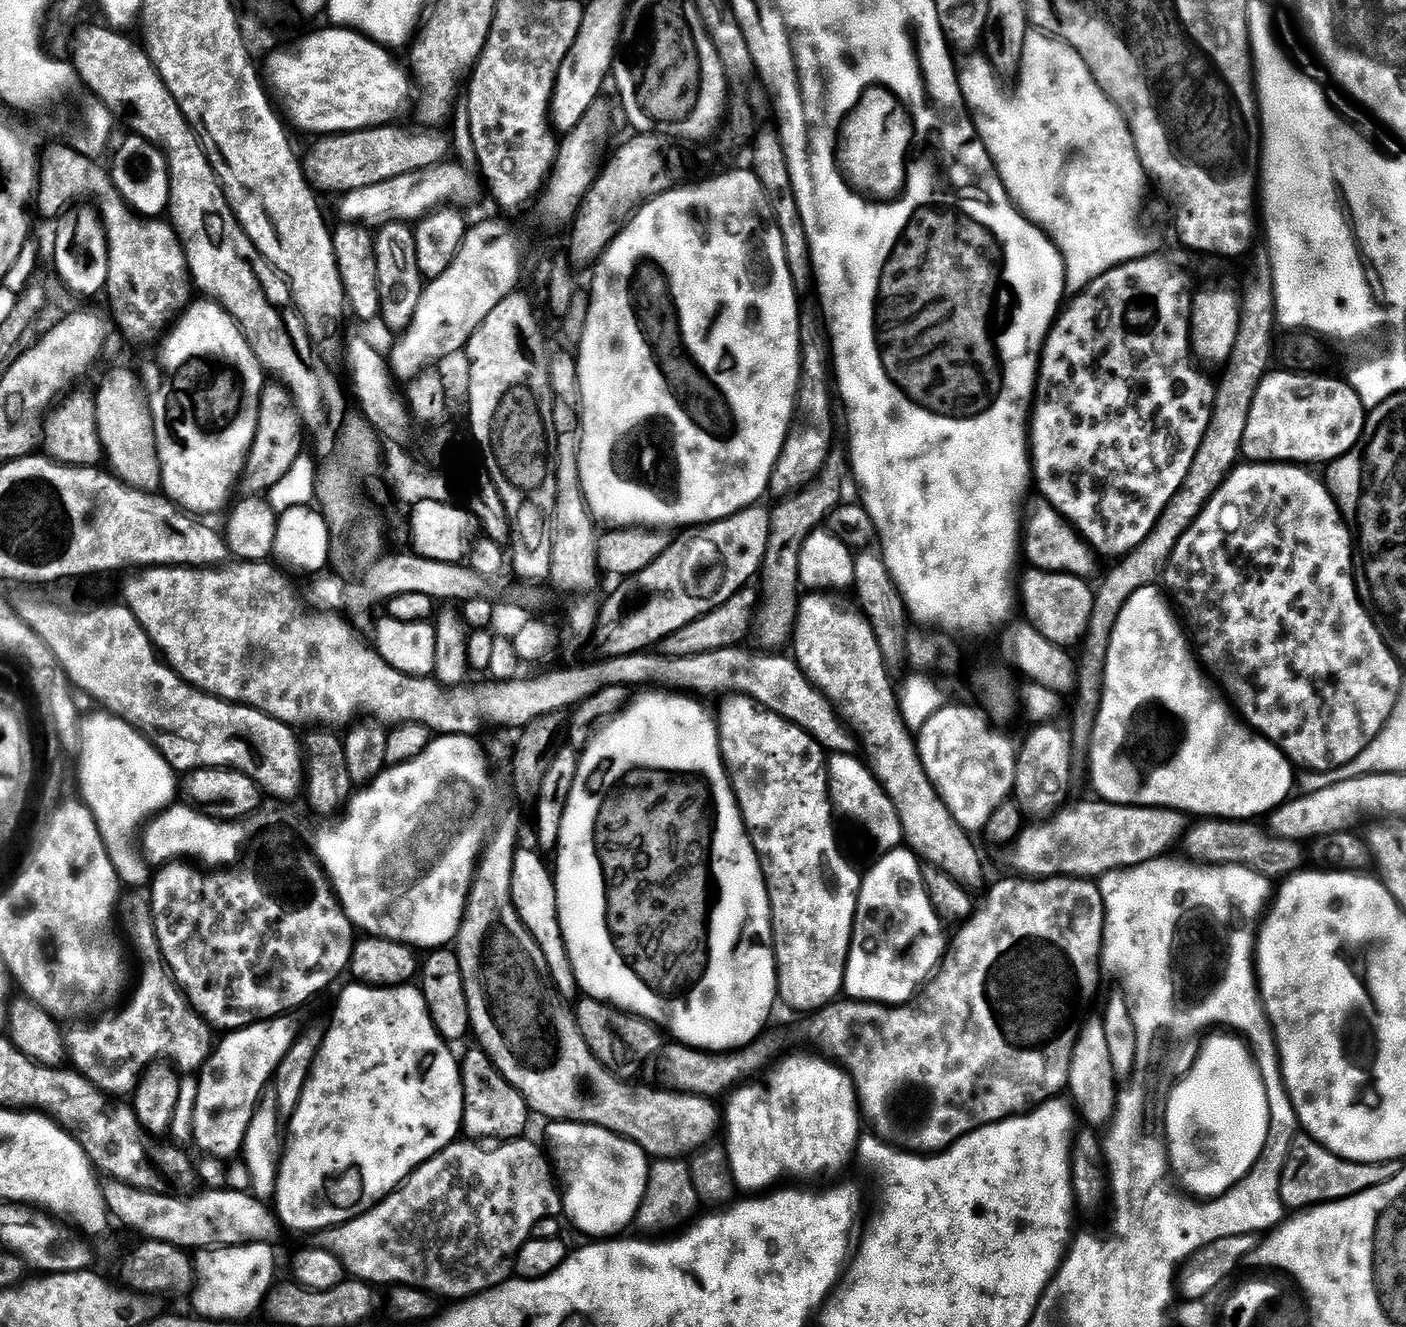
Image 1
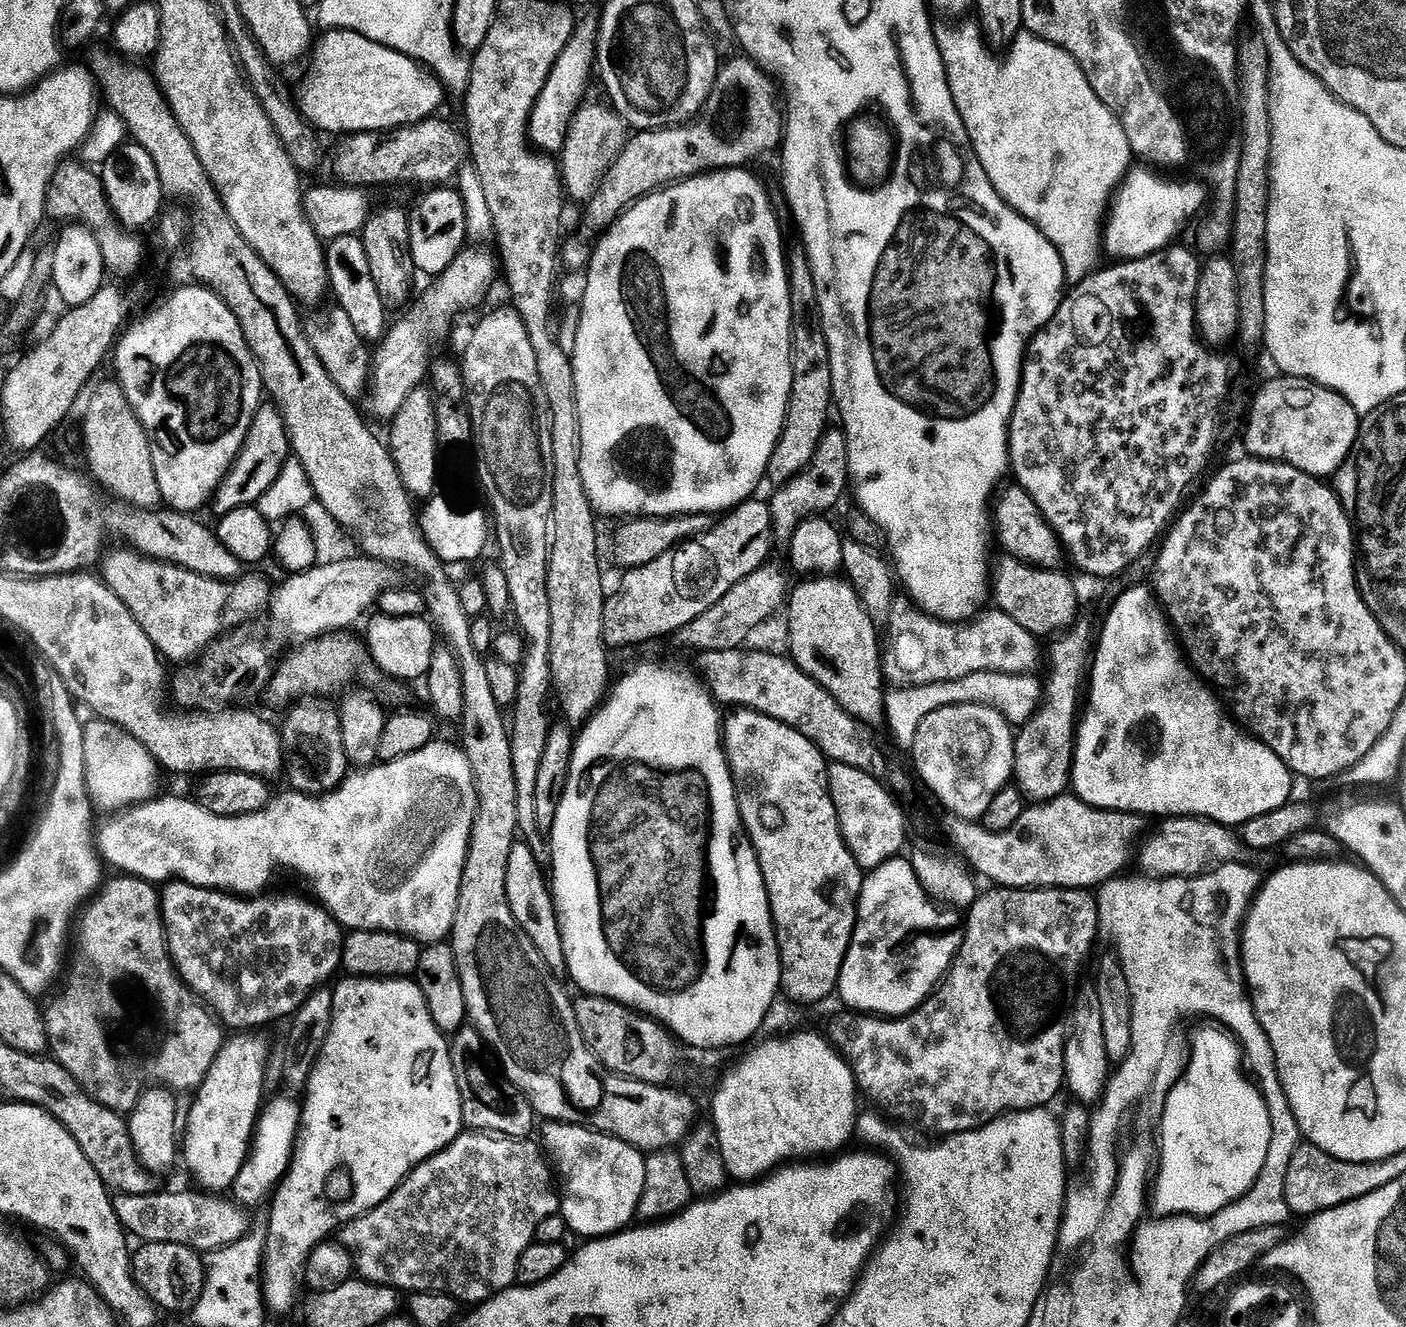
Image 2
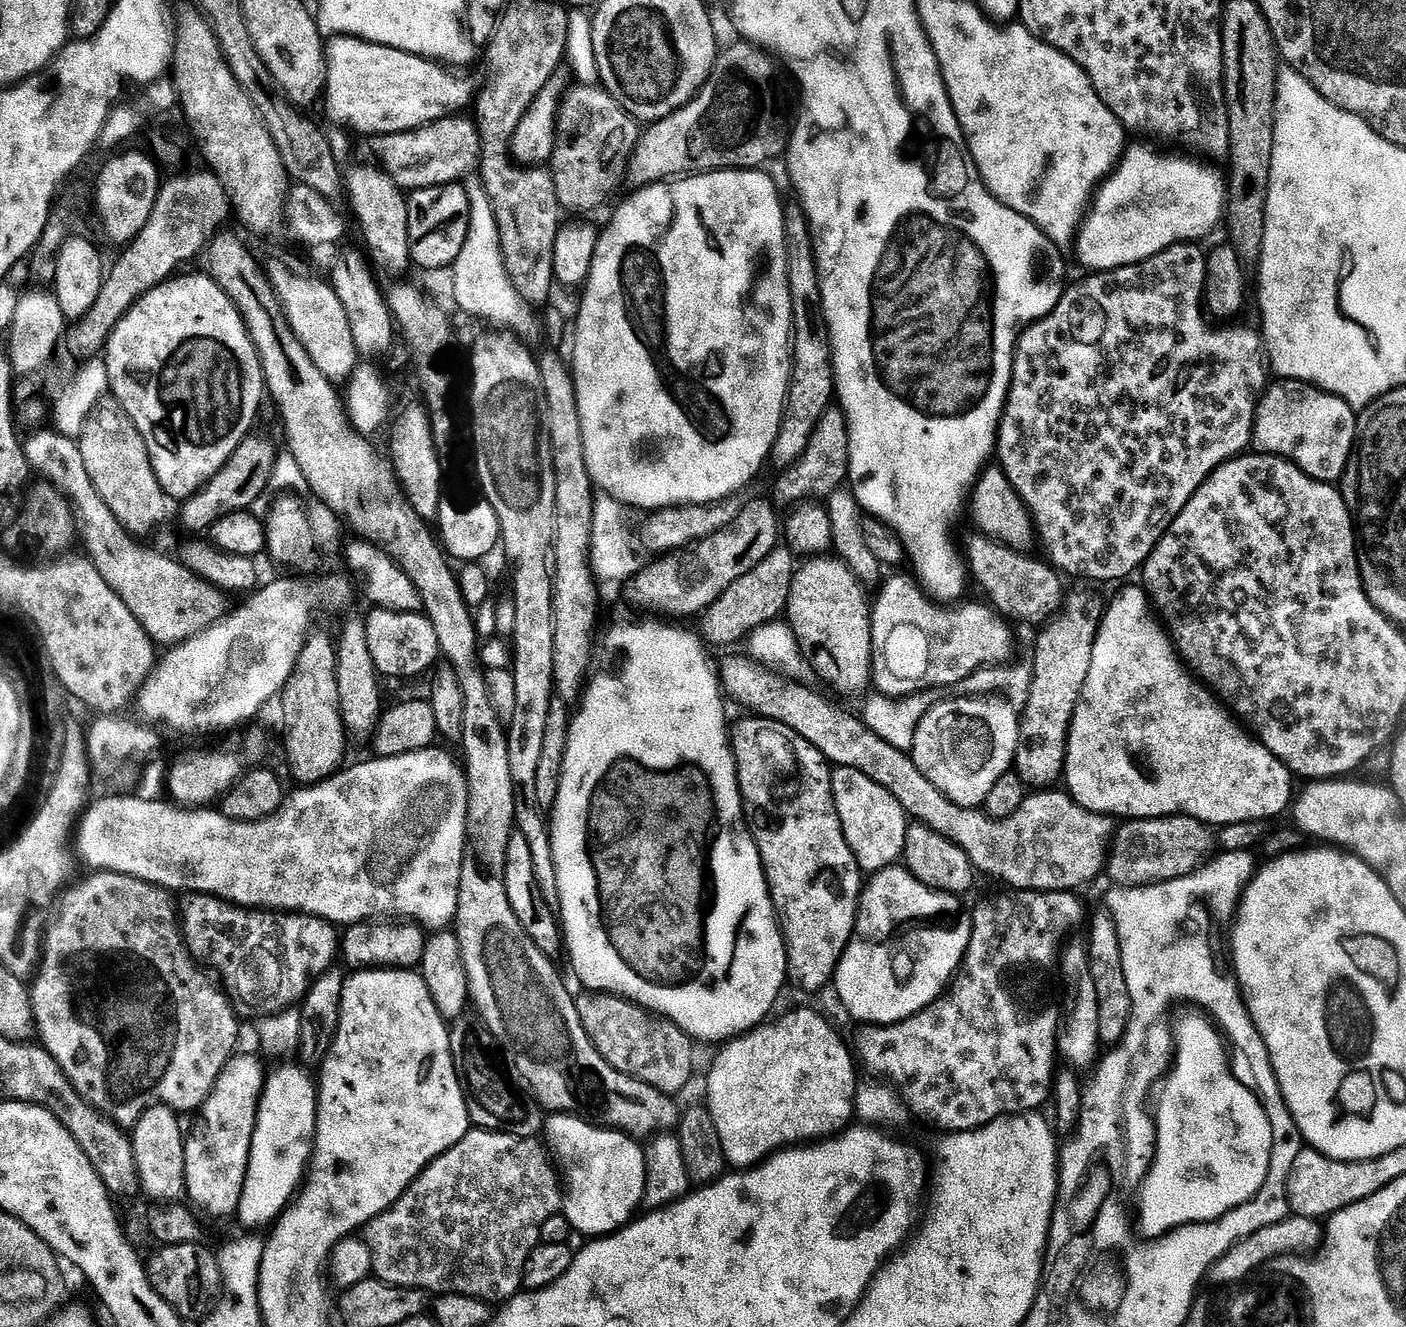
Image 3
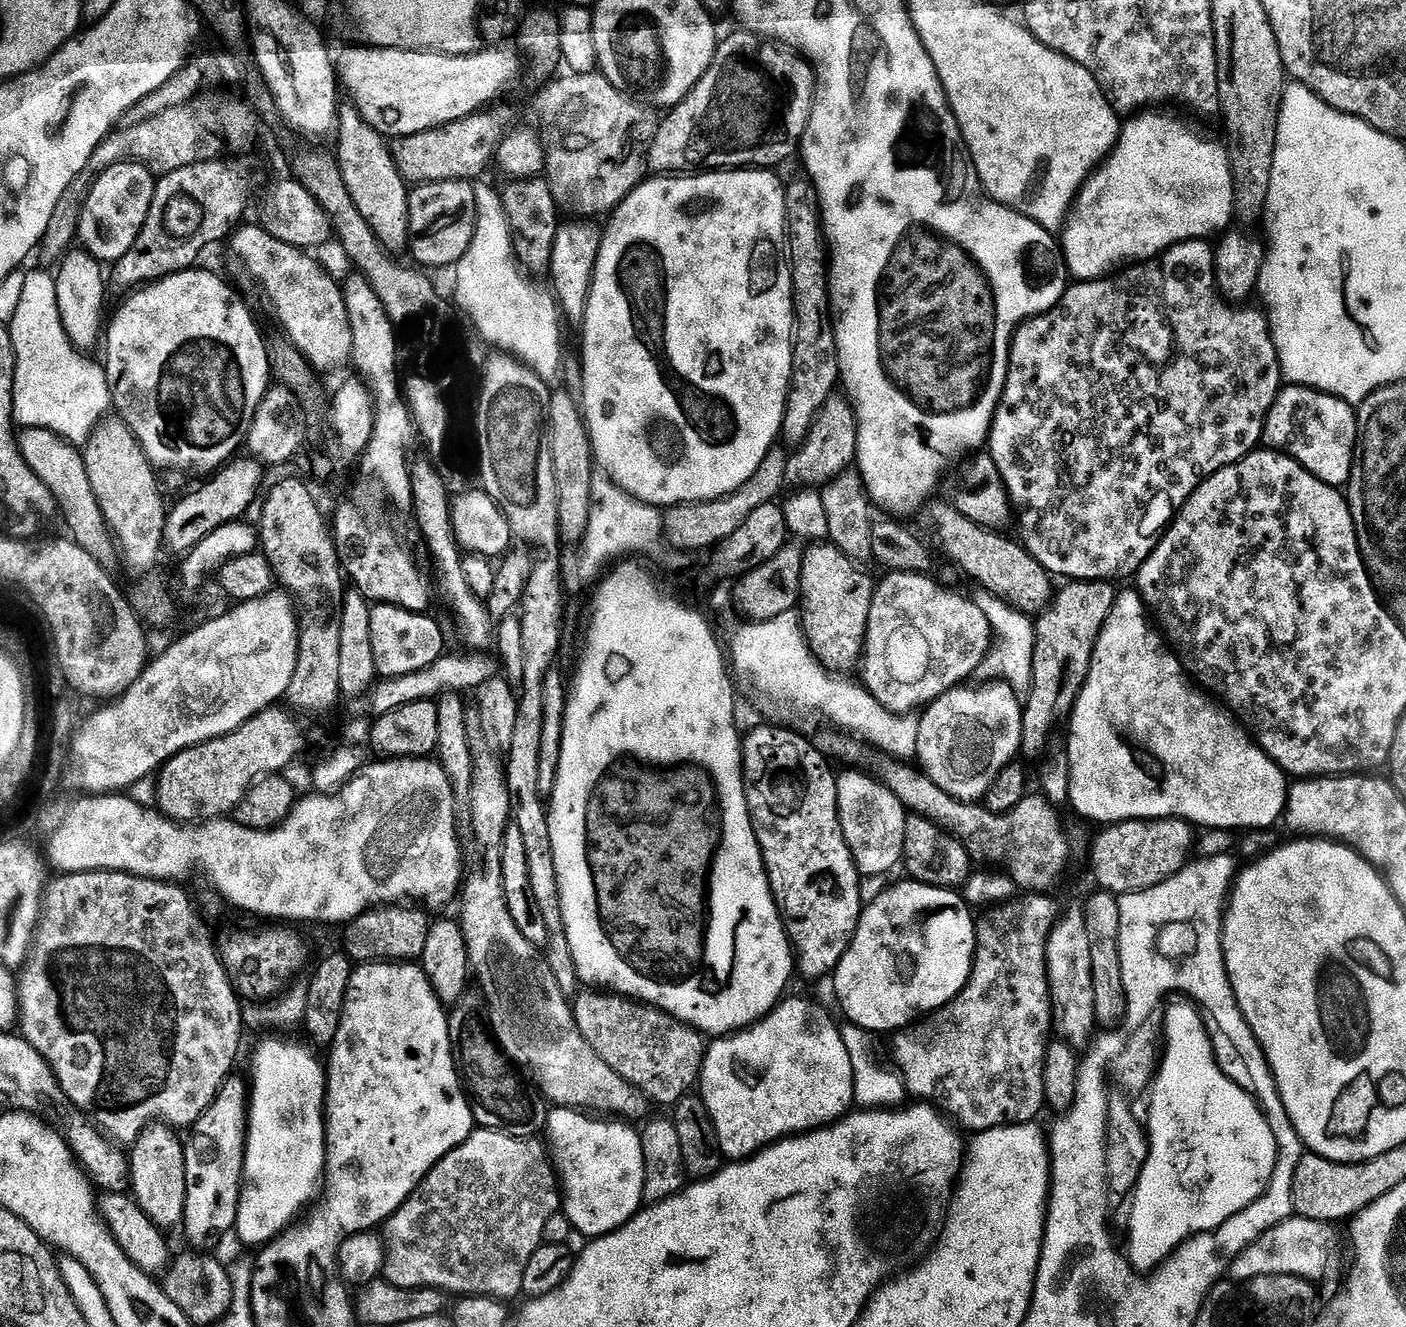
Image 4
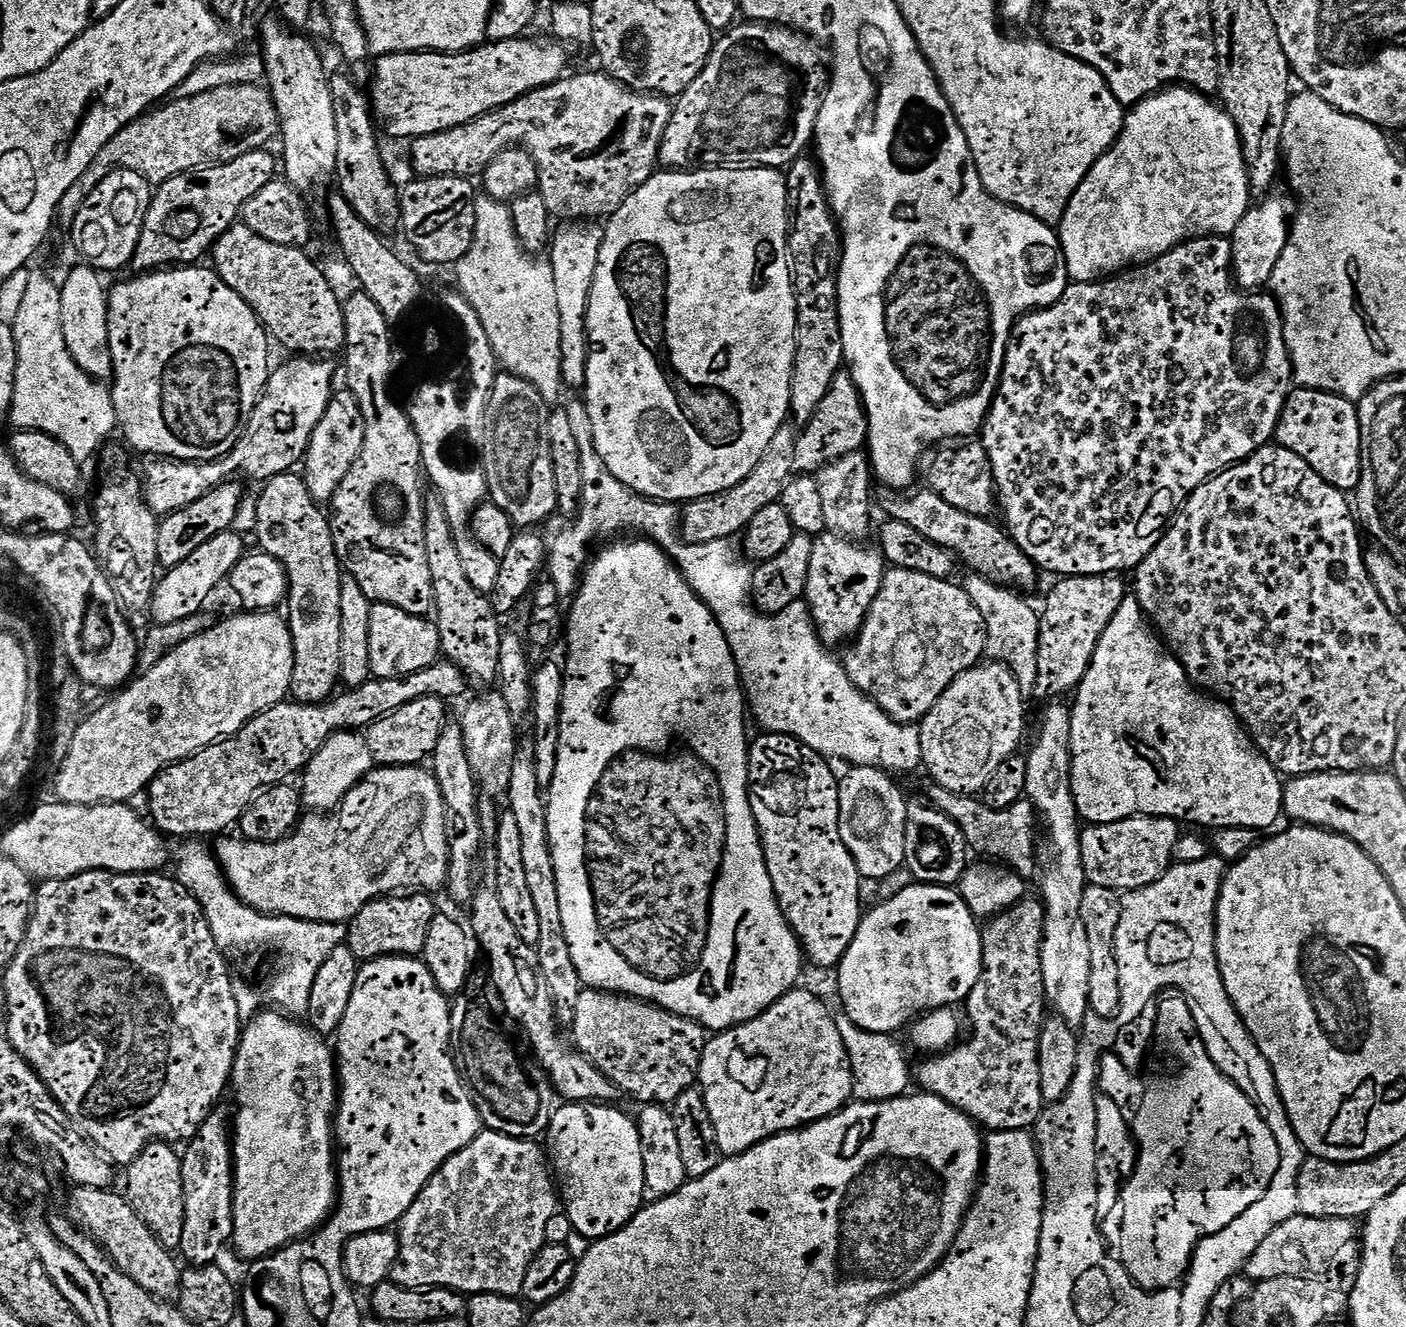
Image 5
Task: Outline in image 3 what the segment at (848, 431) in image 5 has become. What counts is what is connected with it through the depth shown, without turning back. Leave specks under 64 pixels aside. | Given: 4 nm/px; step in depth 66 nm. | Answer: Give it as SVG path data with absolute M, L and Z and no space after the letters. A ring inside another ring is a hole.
M830 406L822 414L818 426L802 458L793 468L787 469L776 484L777 505L794 504L800 506L805 502L824 502L829 496L841 491L848 480L850 466L850 438L848 437L848 419L839 407Z

